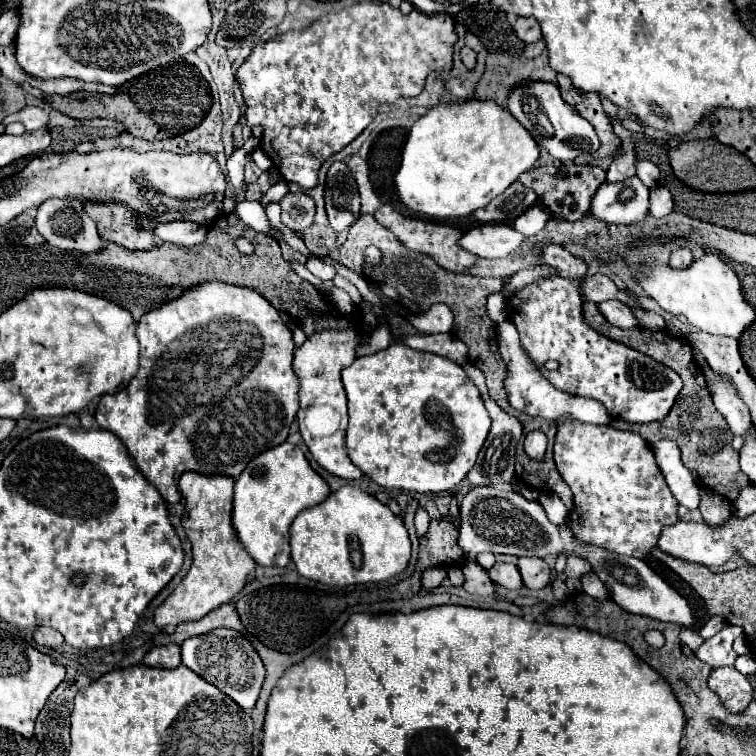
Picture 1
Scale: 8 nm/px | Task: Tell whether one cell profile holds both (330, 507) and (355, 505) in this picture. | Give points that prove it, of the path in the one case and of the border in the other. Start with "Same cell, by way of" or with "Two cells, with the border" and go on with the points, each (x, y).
Same cell, by way of (341, 511)

